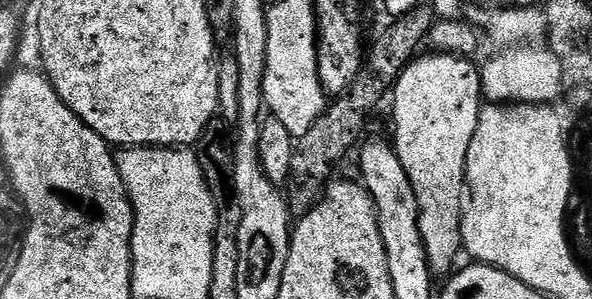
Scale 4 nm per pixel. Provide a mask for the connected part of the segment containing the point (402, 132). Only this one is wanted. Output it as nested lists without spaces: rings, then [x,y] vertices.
[[[430,54],[413,58],[395,82],[393,142],[397,157],[401,157],[401,165],[405,165],[405,173],[409,173],[409,181],[417,193],[419,228],[427,260],[436,276],[446,276],[456,266],[455,258],[465,247],[461,224],[465,219],[467,154],[473,133],[479,128],[479,109],[485,100],[480,68],[474,67],[470,58]]]

